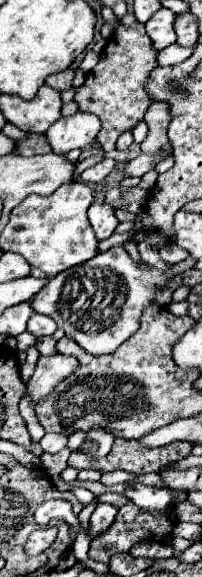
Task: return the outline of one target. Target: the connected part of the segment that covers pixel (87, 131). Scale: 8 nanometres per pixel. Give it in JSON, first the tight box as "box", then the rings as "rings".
{"box":[47,112,101,154],"rings":[[[77,112],[59,118],[49,130],[47,140],[55,154],[67,154],[75,148],[85,148],[99,132],[101,120],[91,112]]]}

